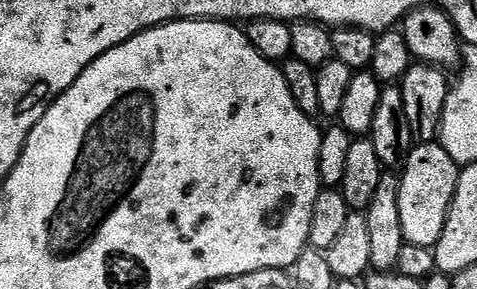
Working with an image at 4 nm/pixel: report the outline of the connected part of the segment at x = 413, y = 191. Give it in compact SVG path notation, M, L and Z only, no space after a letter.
M420 143L407 154L406 160L402 166L402 174L398 181L400 194L398 195L398 215L401 216L402 231L407 244L417 245L432 249L438 243L442 235L442 227L446 227L446 215L454 199L456 184L460 178L461 166L446 155L446 151L438 143Z

